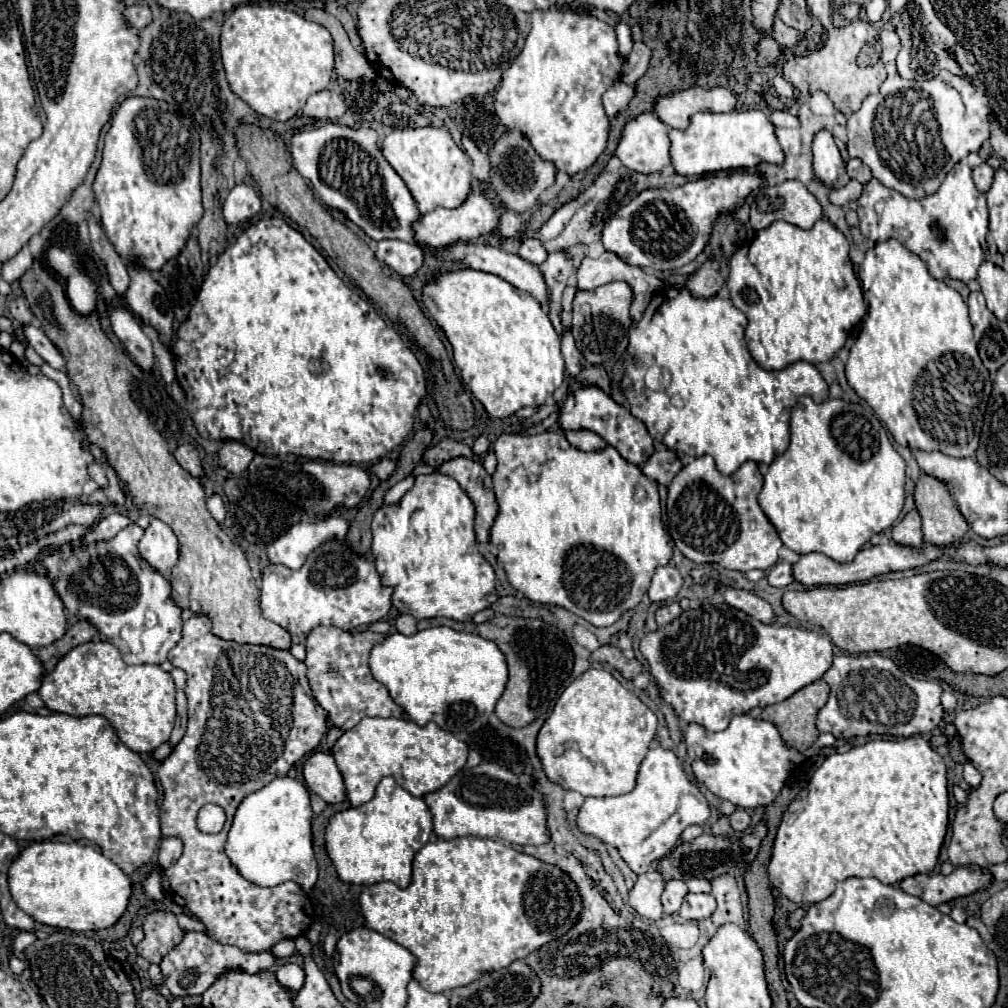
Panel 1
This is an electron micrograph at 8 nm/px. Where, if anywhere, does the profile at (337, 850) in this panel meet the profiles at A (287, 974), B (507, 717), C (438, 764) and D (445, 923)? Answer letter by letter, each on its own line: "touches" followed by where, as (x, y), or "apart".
A: apart
B: apart
C: touches (396, 781)
D: touches (411, 873)

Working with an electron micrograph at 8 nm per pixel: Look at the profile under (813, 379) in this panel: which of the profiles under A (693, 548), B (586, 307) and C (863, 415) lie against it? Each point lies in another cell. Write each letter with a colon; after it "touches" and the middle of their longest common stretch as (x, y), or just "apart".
A: touches (718, 469)
B: touches (628, 340)
C: touches (789, 424)

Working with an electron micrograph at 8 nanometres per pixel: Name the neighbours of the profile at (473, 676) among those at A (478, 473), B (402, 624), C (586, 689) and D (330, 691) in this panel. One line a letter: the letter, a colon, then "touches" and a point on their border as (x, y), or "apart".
A: apart
B: touches (403, 633)
C: apart
D: touches (379, 681)

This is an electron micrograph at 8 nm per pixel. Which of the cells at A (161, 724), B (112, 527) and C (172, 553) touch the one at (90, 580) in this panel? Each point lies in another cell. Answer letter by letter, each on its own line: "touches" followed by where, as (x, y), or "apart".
A: touches (122, 656)
B: touches (103, 541)
C: touches (146, 561)

